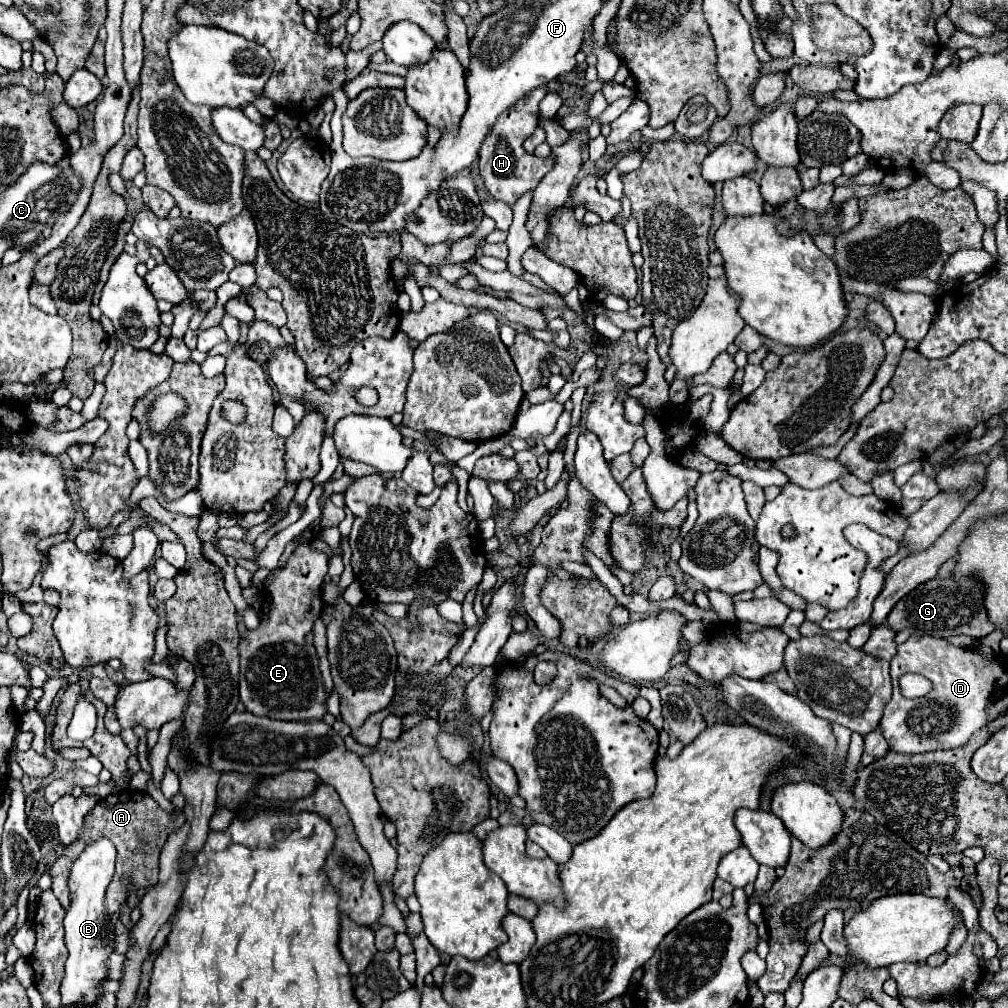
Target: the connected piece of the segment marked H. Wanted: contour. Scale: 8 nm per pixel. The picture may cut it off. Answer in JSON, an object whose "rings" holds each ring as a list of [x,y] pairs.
{"rings":[[[539,87],[539,91],[531,91],[531,95],[523,99],[523,103],[517,103],[515,107],[511,107],[511,111],[507,111],[507,115],[501,115],[495,121],[491,135],[483,141],[483,151],[479,153],[479,171],[483,183],[493,199],[507,205],[513,205],[523,193],[535,191],[539,181],[553,167],[553,154],[539,159],[523,149],[523,141],[539,127],[539,101],[545,97],[545,93],[545,87]]]}

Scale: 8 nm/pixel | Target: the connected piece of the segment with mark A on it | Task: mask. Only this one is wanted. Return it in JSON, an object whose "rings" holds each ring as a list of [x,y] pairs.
{"rings":[[[127,789],[127,791],[121,791],[121,793],[115,793],[115,795],[101,799],[95,805],[95,809],[91,811],[91,815],[87,817],[87,827],[83,831],[83,837],[77,839],[75,843],[67,845],[63,849],[63,855],[57,857],[57,861],[49,869],[49,875],[53,879],[51,889],[53,889],[55,897],[61,901],[63,909],[69,909],[71,891],[67,887],[67,879],[69,879],[69,871],[71,871],[75,859],[85,849],[85,845],[93,843],[93,839],[107,837],[117,849],[117,865],[115,865],[115,875],[107,887],[107,893],[105,893],[105,909],[109,913],[109,917],[115,915],[119,911],[119,905],[127,899],[127,893],[125,893],[121,881],[125,877],[133,877],[137,889],[139,887],[153,887],[157,883],[161,847],[165,845],[169,833],[177,831],[183,823],[185,823],[185,813],[181,809],[173,809],[173,813],[167,813],[157,805],[157,801],[153,801],[151,795],[141,793],[141,791]]]}

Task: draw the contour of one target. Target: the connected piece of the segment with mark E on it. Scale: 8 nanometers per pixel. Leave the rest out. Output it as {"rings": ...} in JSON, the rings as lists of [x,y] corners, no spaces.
{"rings":[[[299,539],[287,563],[281,569],[269,573],[269,577],[265,579],[265,593],[271,603],[269,615],[263,615],[261,625],[255,631],[247,631],[239,645],[239,661],[241,661],[239,697],[249,713],[279,719],[279,721],[321,721],[325,717],[329,693],[325,689],[319,671],[317,649],[305,641],[305,635],[313,629],[313,623],[323,613],[321,585],[327,575],[327,565],[329,565],[327,553],[313,549],[311,539]]]}

